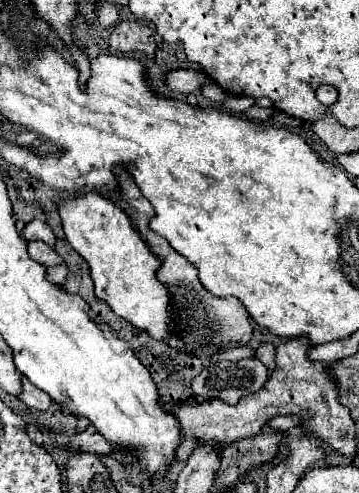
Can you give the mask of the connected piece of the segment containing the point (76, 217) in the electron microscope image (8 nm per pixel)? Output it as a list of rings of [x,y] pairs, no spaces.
[[[97,192],[81,194],[73,200],[61,200],[57,202],[57,210],[69,244],[89,264],[97,298],[105,300],[117,316],[145,330],[151,338],[169,342],[173,336],[169,330],[173,314],[169,308],[169,292],[155,276],[159,260],[133,230],[129,216],[117,204]]]

